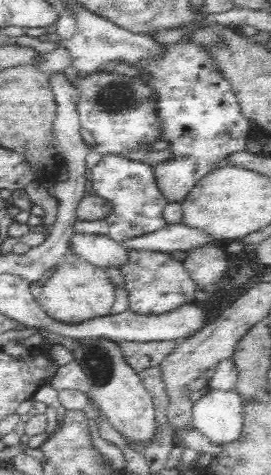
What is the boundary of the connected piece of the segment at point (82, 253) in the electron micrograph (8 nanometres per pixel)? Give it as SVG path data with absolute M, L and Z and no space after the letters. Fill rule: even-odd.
M74 234L69 252L99 268L121 268L127 264L127 249L107 236Z

